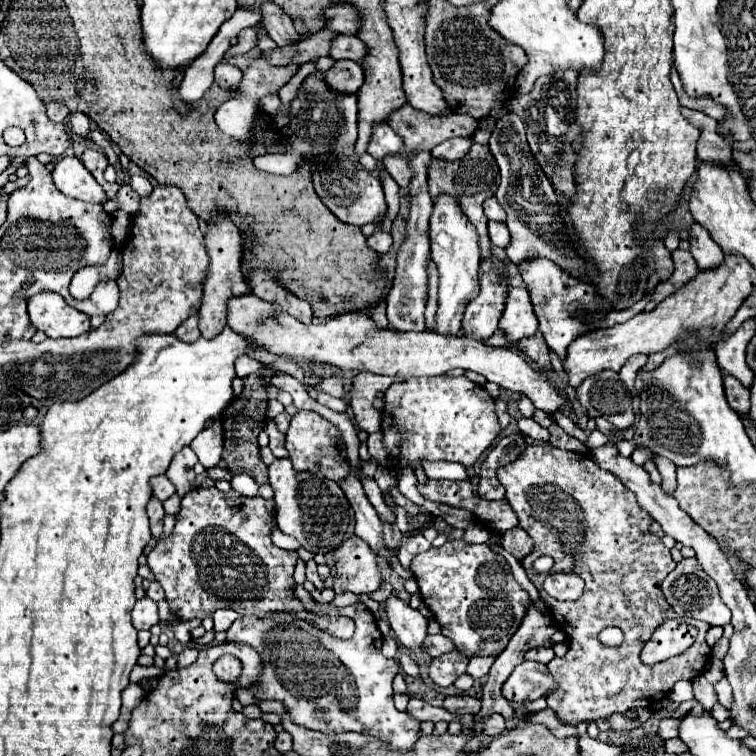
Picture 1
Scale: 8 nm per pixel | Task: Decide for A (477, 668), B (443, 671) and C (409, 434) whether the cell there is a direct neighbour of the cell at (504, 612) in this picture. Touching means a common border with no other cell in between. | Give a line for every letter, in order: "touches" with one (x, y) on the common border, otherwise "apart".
A: touches (481, 656)
B: touches (463, 654)
C: apart

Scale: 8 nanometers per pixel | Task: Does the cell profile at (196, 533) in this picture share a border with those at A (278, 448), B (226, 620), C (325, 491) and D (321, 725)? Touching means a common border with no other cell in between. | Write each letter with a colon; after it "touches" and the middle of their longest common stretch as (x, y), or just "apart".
A: apart
B: touches (227, 608)
C: touches (274, 509)
D: touches (307, 621)

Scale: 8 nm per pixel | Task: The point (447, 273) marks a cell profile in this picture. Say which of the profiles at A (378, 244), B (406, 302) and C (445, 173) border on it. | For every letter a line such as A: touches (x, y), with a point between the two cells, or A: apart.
A: apart
B: touches (428, 228)
C: touches (466, 215)

